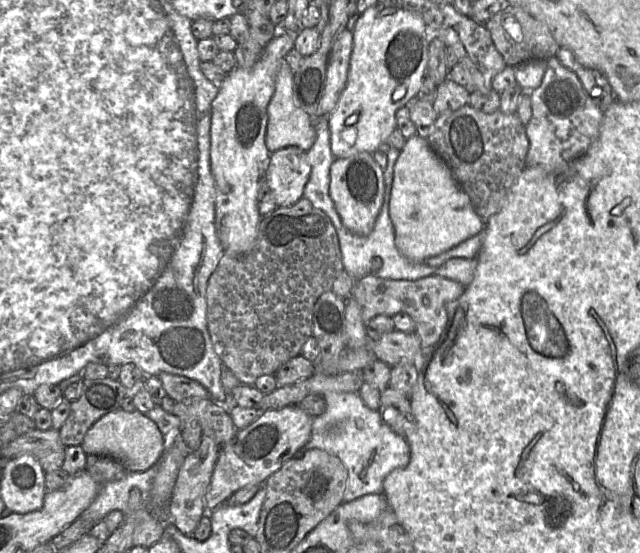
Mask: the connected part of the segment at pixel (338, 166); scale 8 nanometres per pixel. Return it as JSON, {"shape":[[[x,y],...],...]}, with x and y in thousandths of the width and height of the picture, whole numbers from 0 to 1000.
{"shape":[[[577,277],[523,286],[516,302],[514,351],[538,409],[550,421],[573,427],[586,407],[600,365],[602,327],[595,302]]]}

